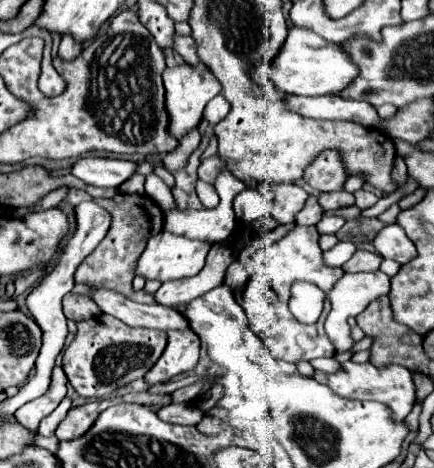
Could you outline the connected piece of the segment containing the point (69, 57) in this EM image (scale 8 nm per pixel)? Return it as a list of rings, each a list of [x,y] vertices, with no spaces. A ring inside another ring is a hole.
[[[66,34],[62,37],[58,55],[62,60],[72,61],[74,60],[82,50],[82,44],[79,42],[75,42],[71,35]]]

